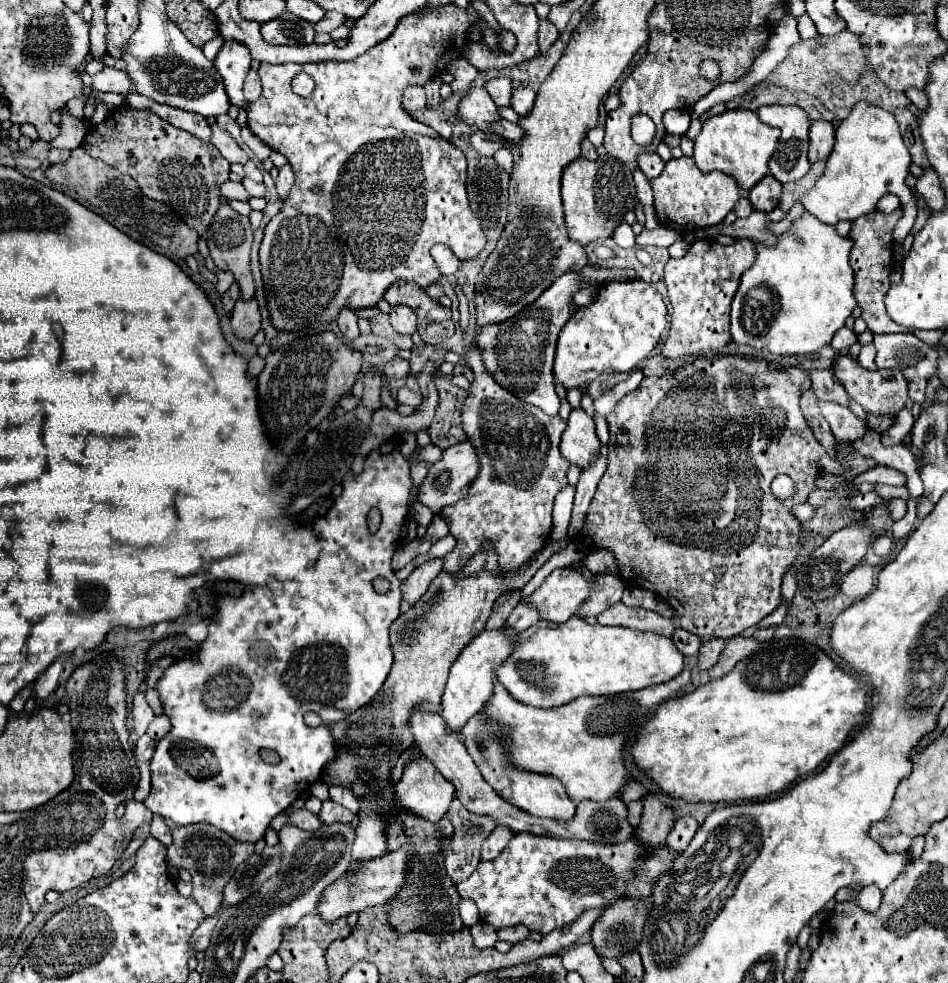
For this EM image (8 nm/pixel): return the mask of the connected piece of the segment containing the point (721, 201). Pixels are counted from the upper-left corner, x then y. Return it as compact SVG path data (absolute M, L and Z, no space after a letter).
M671 158L665 164L665 170L661 176L651 180L653 196L655 196L655 214L661 226L673 228L677 232L695 232L709 228L713 224L719 224L735 206L739 200L739 184L735 178L723 174L723 172L709 172L703 174L693 158Z

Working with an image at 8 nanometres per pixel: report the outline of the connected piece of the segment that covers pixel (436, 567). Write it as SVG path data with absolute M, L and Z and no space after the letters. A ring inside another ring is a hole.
M433 558L427 560L423 564L419 564L411 576L407 580L401 582L401 590L403 590L403 600L411 606L415 604L427 590L429 582L443 570L443 558Z

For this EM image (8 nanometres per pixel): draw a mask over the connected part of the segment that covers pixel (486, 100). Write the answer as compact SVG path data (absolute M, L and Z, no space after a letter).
M471 88L459 102L457 110L459 120L463 120L467 126L481 130L481 132L493 132L493 124L501 120L499 108L491 100L485 88Z

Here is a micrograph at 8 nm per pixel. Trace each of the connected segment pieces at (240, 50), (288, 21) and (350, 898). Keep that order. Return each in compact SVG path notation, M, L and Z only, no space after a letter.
M235 40L225 42L213 64L219 70L219 76L223 78L231 106L237 106L241 110L245 106L241 88L243 88L243 80L251 68L251 54L249 54L247 46L239 44Z
M283 12L279 18L261 26L261 36L269 44L287 44L287 46L305 46L315 38L313 24L303 22L303 18Z
M401 846L395 852L387 852L383 858L369 860L361 872L347 874L347 878L339 878L331 886L327 886L327 890L319 898L317 912L323 920L333 922L341 916L349 916L351 912L361 912L367 906L385 904L395 892L401 890L407 878L407 870L409 870L409 848L407 846Z

